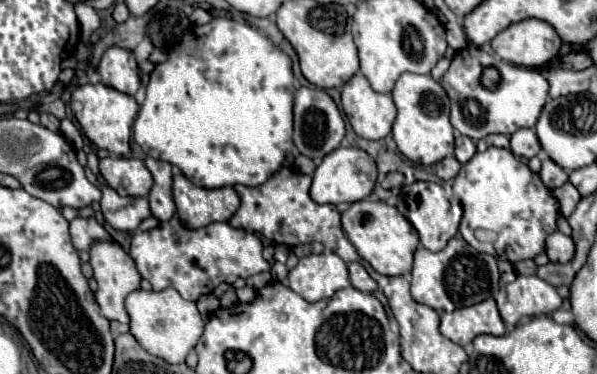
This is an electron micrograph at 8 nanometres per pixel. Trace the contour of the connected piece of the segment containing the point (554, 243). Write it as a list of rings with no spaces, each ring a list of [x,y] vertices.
[[[555,231],[547,237],[547,257],[553,263],[569,263],[575,255],[575,243],[571,237]]]

